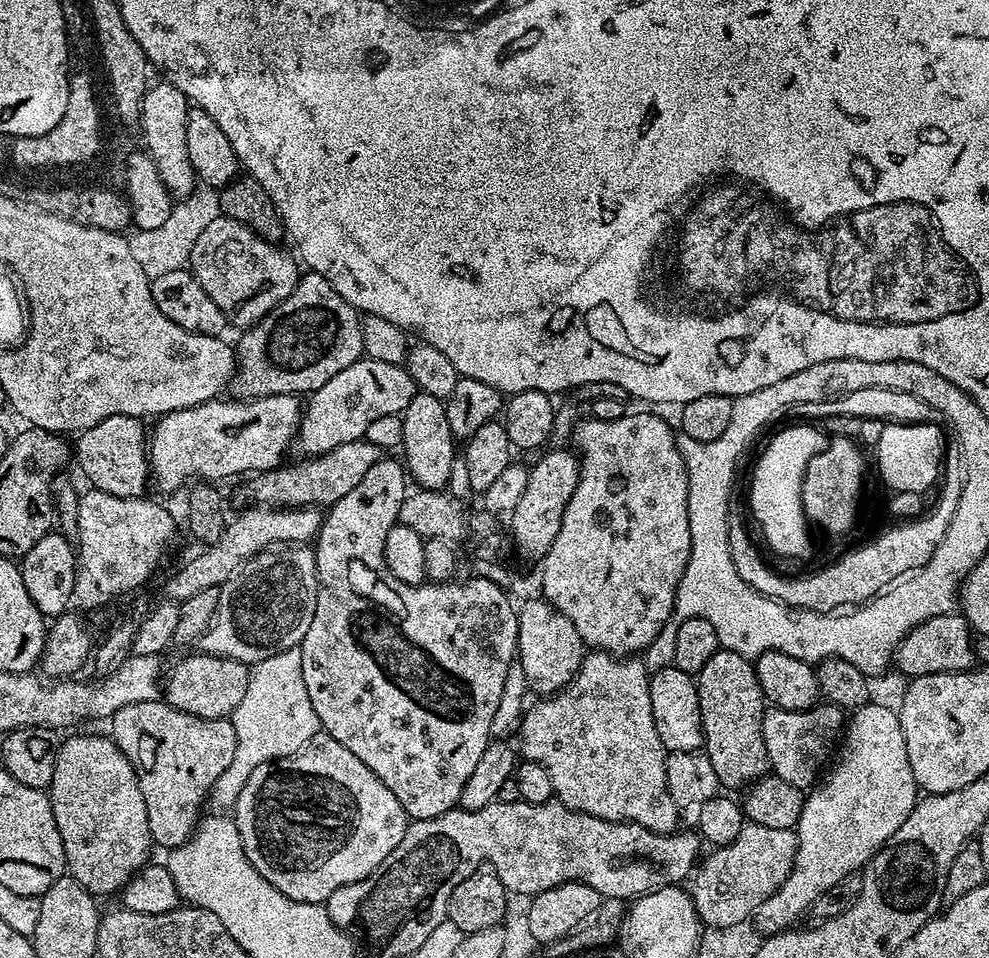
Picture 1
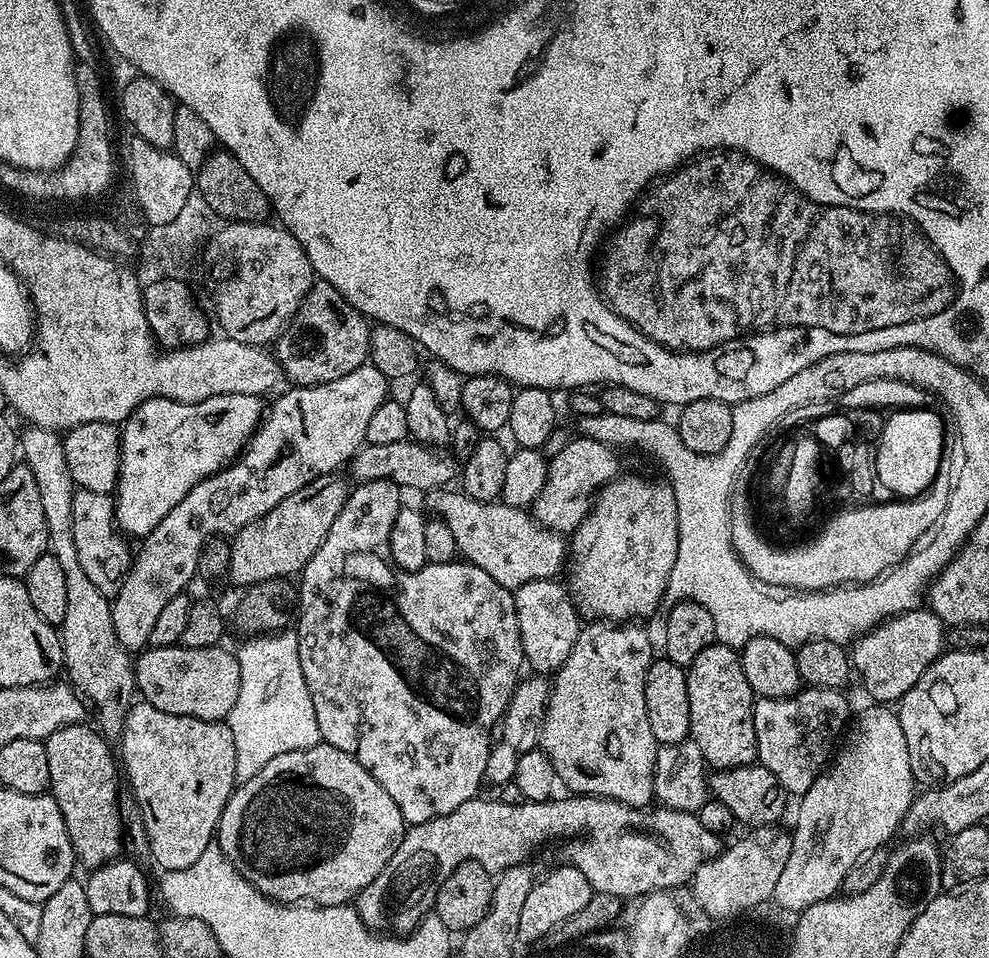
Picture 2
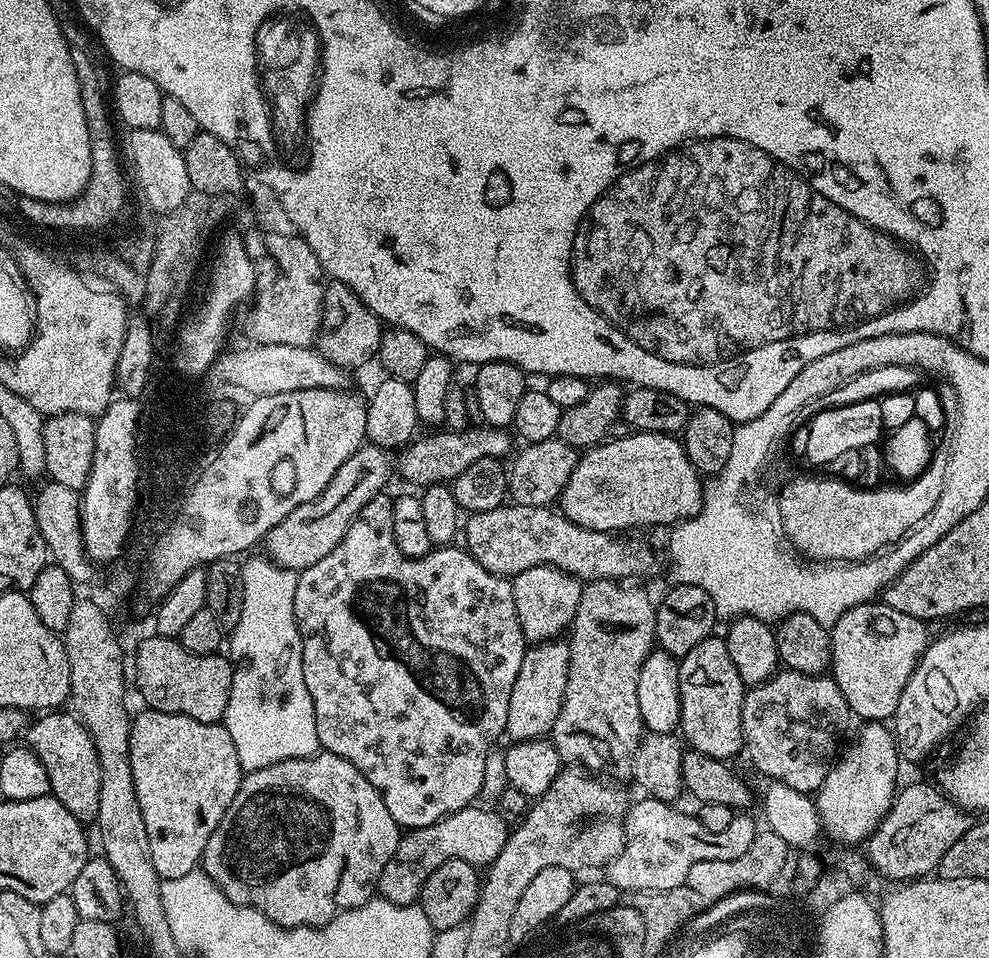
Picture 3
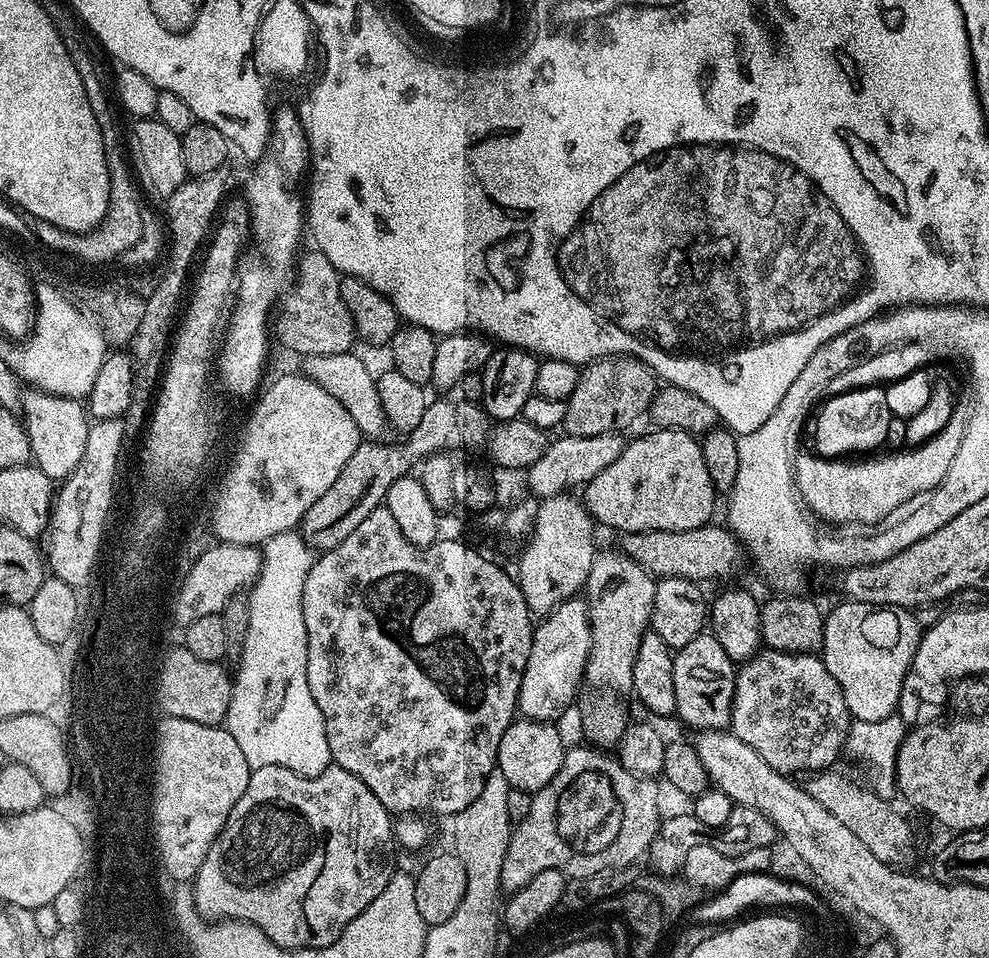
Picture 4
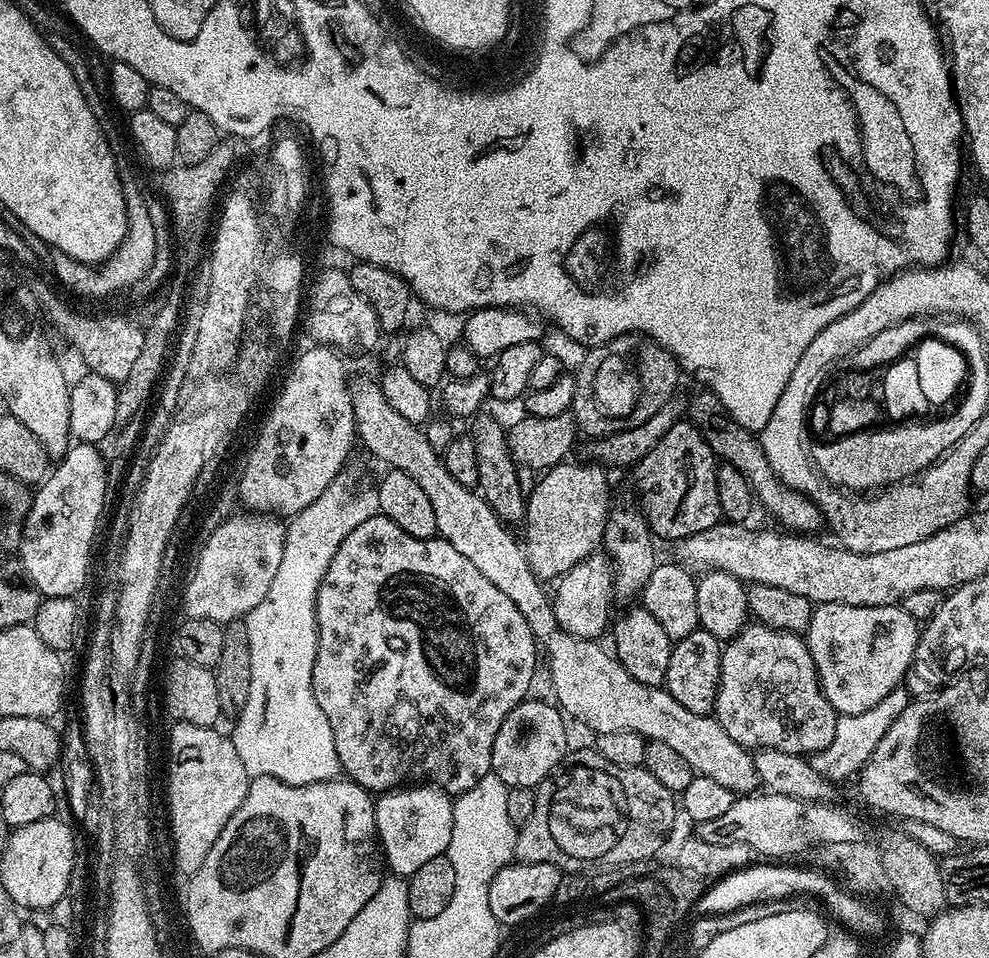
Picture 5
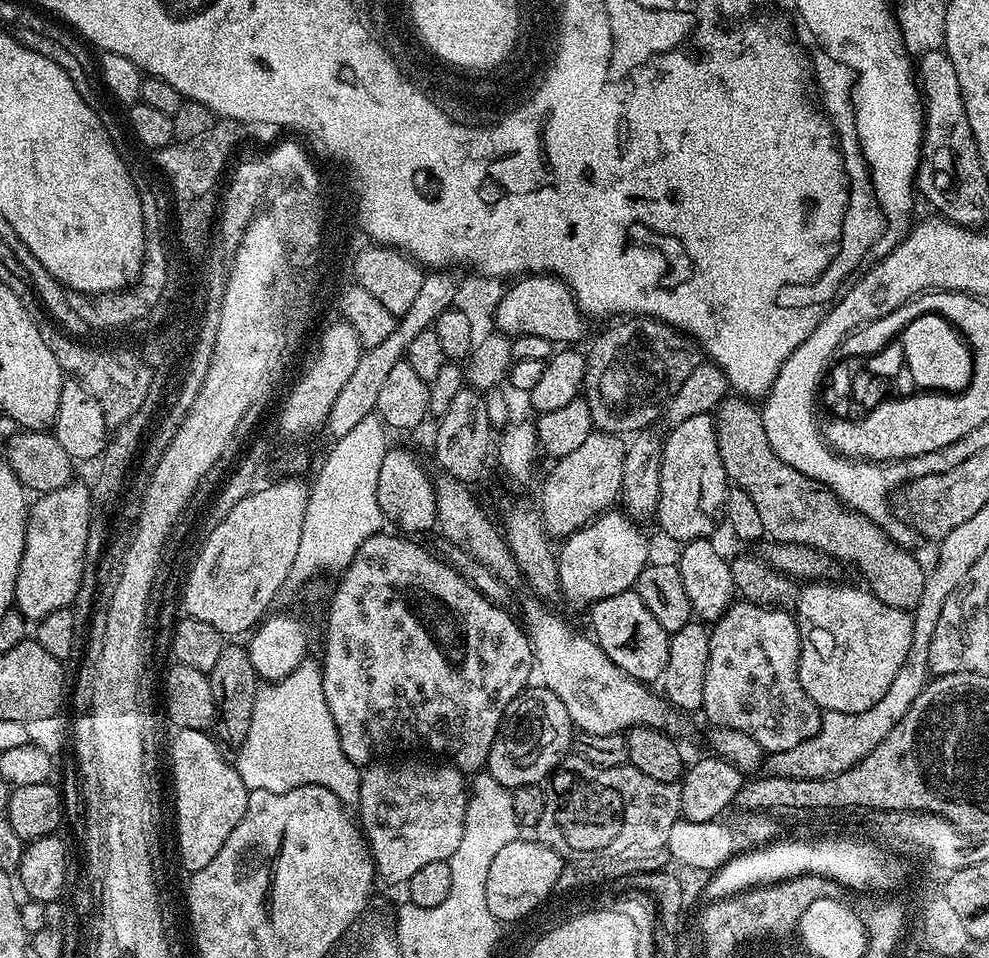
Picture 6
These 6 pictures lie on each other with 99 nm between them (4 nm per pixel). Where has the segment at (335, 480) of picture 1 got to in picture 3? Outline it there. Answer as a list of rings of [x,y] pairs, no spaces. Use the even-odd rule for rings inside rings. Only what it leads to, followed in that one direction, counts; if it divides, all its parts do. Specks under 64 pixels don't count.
[[[472,426],[465,431],[436,430],[433,436],[421,435],[413,439],[398,456],[398,472],[401,472],[412,484],[427,486],[430,484],[448,484],[462,470],[467,470],[478,458],[499,460],[513,451],[513,437],[505,429],[487,426]],[[442,431],[442,432],[440,432]],[[421,439],[421,440],[420,440]],[[512,439],[512,440],[511,440]],[[512,448],[512,449],[511,449]],[[401,455],[401,456],[400,456]]]

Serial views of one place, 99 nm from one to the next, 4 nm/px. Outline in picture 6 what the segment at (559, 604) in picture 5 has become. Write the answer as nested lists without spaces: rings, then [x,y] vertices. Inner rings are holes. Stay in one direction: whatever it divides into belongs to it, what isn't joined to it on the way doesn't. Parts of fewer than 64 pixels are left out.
[[[609,510],[597,516],[584,528],[563,537],[561,548],[558,548],[557,570],[560,579],[560,595],[572,604],[597,604],[602,598],[610,598],[614,594],[629,591],[635,585],[638,574],[650,563],[648,556],[648,536],[641,525],[631,520],[620,510]]]

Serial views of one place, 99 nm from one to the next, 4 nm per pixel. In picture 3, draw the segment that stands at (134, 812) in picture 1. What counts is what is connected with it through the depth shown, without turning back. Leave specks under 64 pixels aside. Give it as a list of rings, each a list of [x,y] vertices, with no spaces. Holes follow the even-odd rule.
[[[52,710],[41,715],[44,716],[41,720],[33,719],[26,729],[26,744],[34,754],[38,754],[42,766],[46,766],[46,774],[50,774],[51,795],[80,821],[92,822],[97,819],[102,786],[98,750],[92,741],[91,732],[84,727],[79,715],[64,711]]]

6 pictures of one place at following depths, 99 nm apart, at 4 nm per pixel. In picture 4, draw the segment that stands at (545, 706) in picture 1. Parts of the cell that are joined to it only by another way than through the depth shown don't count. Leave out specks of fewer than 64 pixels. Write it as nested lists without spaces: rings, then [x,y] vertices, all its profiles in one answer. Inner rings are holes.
[[[613,550],[613,552],[597,551],[594,562],[590,566],[590,574],[585,582],[582,592],[588,601],[588,617],[590,618],[590,630],[592,631],[592,645],[588,655],[588,664],[584,668],[583,683],[588,684],[596,693],[588,700],[588,709],[584,712],[584,736],[589,745],[599,746],[608,750],[619,745],[624,737],[624,731],[628,728],[630,717],[624,709],[624,704],[615,696],[615,692],[632,692],[632,671],[634,660],[638,658],[638,646],[642,642],[644,633],[649,631],[652,622],[652,607],[654,606],[654,590],[657,577],[652,576],[634,558],[627,556],[625,552]]]

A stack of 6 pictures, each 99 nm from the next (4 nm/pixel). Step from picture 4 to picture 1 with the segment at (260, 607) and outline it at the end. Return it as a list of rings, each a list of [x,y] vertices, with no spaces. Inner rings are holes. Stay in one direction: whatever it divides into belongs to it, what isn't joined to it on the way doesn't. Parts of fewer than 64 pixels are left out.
[[[299,648],[274,654],[251,665],[246,695],[230,719],[236,731],[234,762],[222,770],[222,778],[214,782],[210,793],[211,803],[216,803],[220,810],[235,809],[242,786],[246,786],[250,774],[254,774],[258,766],[294,754],[321,731],[318,714],[314,714],[314,706],[310,706],[310,694],[306,694],[306,682],[302,682],[302,654]]]

